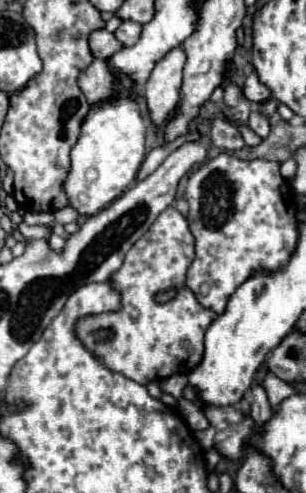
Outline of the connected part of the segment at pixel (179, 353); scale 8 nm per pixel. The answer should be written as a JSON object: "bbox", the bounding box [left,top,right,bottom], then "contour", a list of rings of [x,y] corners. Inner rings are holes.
{"bbox":[75,207,217,385],"contour":[[[167,207],[149,231],[135,241],[127,251],[119,271],[109,277],[113,289],[121,293],[121,307],[117,311],[79,317],[75,323],[75,335],[87,351],[107,369],[121,373],[141,385],[151,381],[163,381],[171,375],[189,375],[203,359],[203,335],[215,321],[217,313],[205,309],[193,291],[185,285],[185,273],[195,257],[195,239],[191,237],[187,219],[175,209]],[[175,289],[177,295],[167,303],[157,303],[155,297],[163,291]],[[91,329],[115,329],[115,341],[111,345],[95,345]]]}

